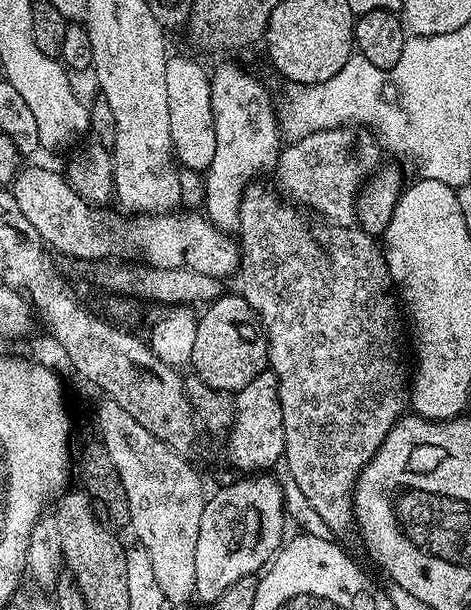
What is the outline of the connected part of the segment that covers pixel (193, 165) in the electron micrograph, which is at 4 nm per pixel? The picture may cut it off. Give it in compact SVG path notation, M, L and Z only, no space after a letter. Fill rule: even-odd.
M185 56L167 59L167 110L171 114L171 142L176 163L203 174L215 158L215 118L211 114L211 76Z

